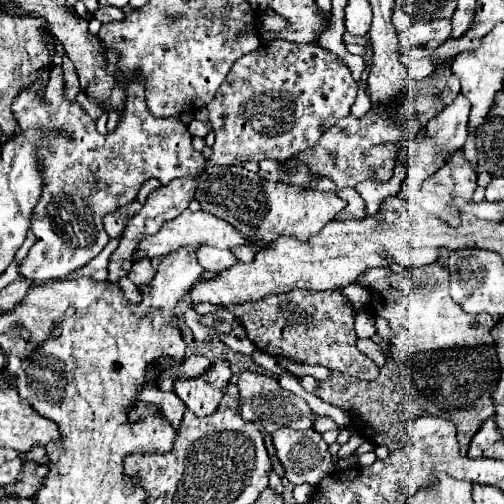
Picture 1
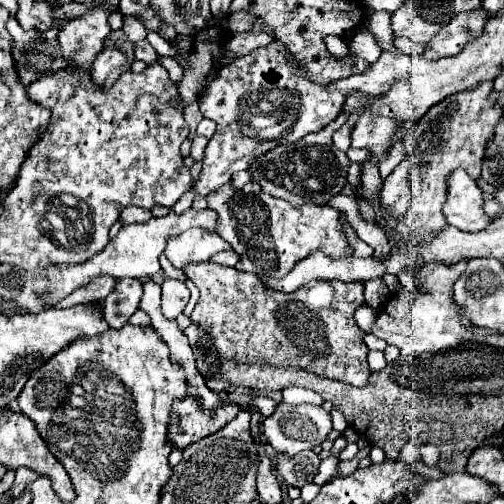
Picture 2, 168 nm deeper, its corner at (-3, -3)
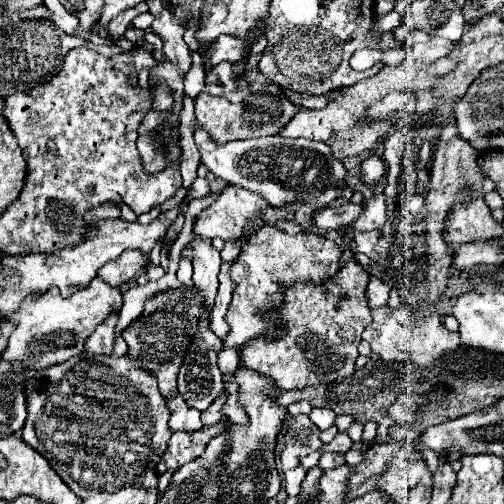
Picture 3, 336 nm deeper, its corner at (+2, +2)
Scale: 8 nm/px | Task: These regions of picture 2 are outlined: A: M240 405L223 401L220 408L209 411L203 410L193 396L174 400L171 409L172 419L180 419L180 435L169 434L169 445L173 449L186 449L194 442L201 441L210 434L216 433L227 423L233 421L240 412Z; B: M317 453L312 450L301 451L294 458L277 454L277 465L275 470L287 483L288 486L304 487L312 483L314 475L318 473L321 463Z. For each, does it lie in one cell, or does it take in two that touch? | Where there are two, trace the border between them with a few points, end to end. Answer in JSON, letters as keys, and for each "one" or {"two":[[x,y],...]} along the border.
{"A":"one","B":"one"}

